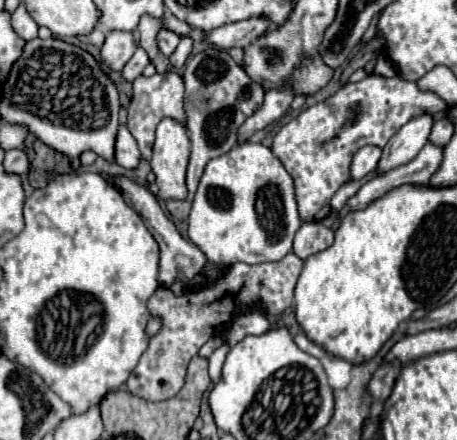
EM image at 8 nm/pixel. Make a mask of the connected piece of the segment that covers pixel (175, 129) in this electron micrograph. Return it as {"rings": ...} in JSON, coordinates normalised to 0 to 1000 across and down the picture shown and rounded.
{"rings":[[[354,270],[341,293],[341,325],[333,352],[333,393],[341,398],[346,448],[403,457],[407,430],[407,380],[416,352],[416,316],[407,289],[376,270]]]}

